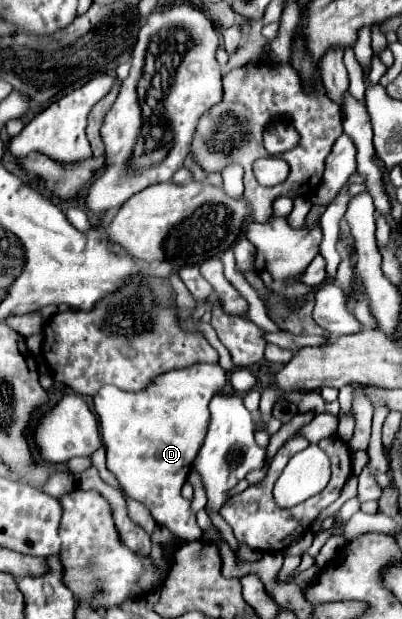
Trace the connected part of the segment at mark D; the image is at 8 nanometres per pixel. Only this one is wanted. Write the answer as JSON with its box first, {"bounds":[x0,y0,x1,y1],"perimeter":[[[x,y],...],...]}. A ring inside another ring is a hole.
{"bounds":[93,365,227,543],"perimeter":[[[191,365],[187,369],[175,369],[171,373],[163,373],[159,377],[159,385],[151,385],[139,393],[127,393],[113,385],[99,389],[93,397],[95,413],[99,417],[101,441],[107,451],[107,469],[115,475],[121,489],[127,497],[143,503],[157,525],[169,529],[179,543],[199,541],[203,531],[195,521],[195,513],[191,511],[191,501],[183,499],[181,487],[191,471],[193,459],[197,457],[209,427],[209,401],[215,393],[223,389],[227,381],[227,373],[219,365]]]}

